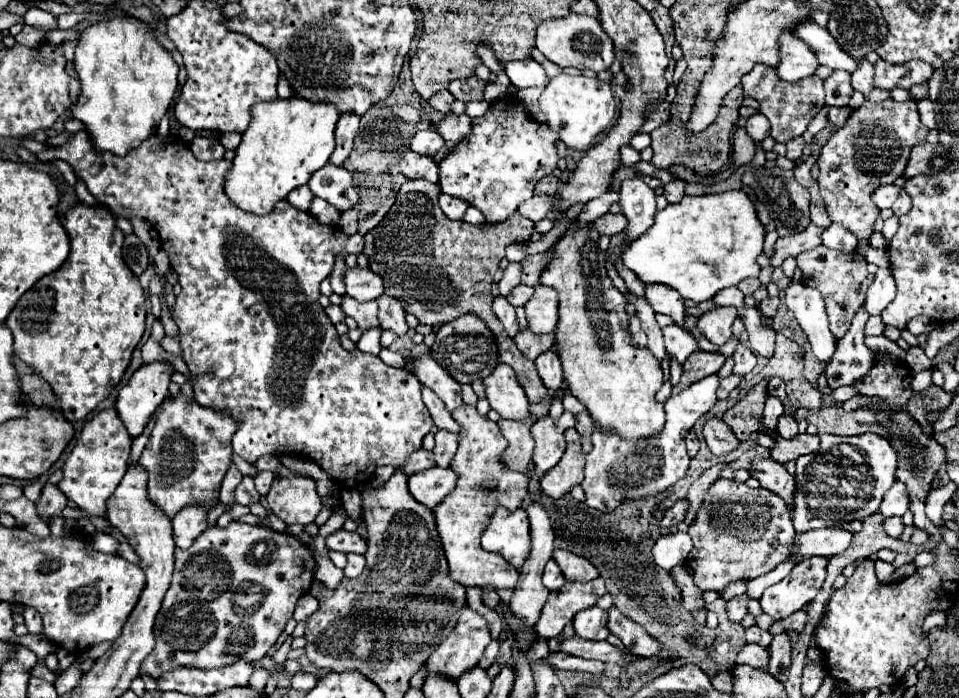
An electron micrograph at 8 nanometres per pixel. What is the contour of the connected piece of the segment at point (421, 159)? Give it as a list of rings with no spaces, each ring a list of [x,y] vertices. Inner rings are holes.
[[[407,150],[401,160],[401,172],[407,178],[425,178],[429,182],[439,182],[437,170],[439,170],[439,166],[435,164],[435,160],[431,156],[421,156],[413,150]]]

